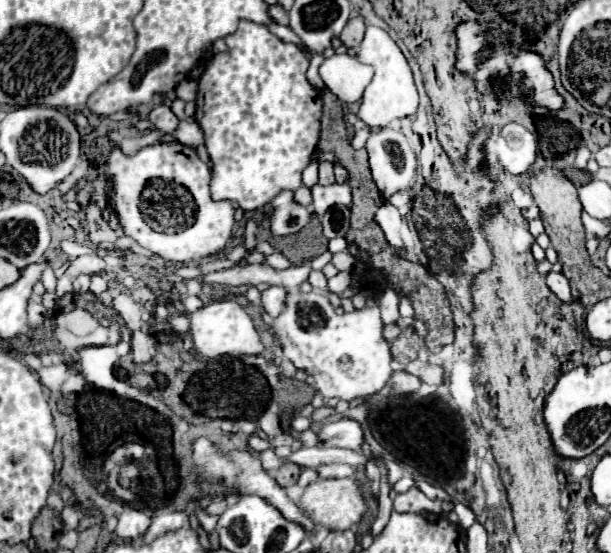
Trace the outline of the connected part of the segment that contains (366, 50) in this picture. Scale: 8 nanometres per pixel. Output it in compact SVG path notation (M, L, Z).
M376 26L366 28L366 36L364 36L362 44L358 46L358 58L360 58L360 62L374 66L374 78L362 96L362 104L360 104L360 112L358 112L358 116L368 126L384 128L390 120L416 112L418 92L416 92L414 80L412 80L412 70L410 70L406 58L402 56L400 48L396 46L396 42L382 28L376 28Z

